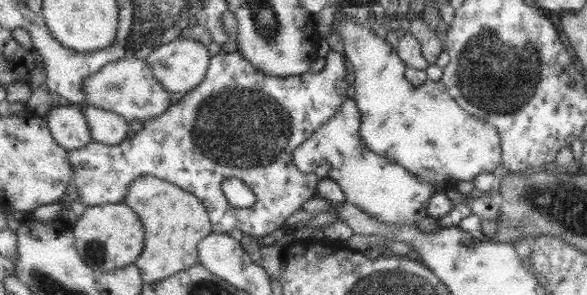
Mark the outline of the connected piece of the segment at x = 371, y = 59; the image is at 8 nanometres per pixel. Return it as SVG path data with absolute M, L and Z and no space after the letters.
M343 16L336 31L343 39L343 52L353 65L354 100L361 115L360 137L370 151L405 167L421 181L433 183L437 191L455 188L458 181L469 182L481 173L493 173L502 165L502 144L496 127L464 111L441 81L427 79L417 87L410 85L405 77L407 66L397 55L397 48L385 40L372 22L361 24Z

